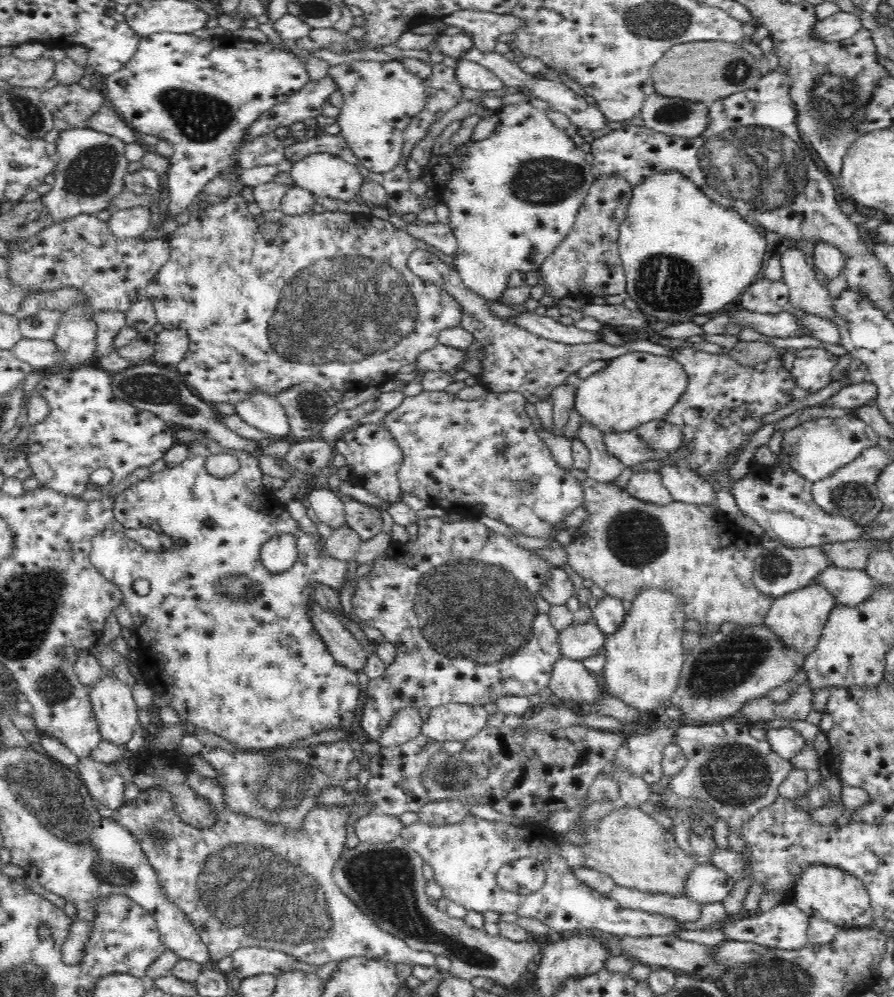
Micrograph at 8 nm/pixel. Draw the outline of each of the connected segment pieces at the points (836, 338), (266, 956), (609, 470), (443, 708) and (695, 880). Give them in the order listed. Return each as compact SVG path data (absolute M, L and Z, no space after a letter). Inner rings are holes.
M790 301L784 310L793 317L796 322L796 330L790 336L812 336L824 344L841 344L841 334L836 326L835 316L816 315L816 312L808 311L808 308L800 307Z
M252 945L234 950L230 957L232 976L240 978L241 981L264 972L276 975L280 971L290 970L293 961L286 953Z
M582 424L578 438L589 451L588 468L585 470L587 477L596 482L615 482L625 466L607 450L605 434Z
M450 702L438 706L430 707L430 714L426 718L426 722L423 722L421 727L421 736L430 739L431 741L444 740L460 740L467 741L473 738L479 731L487 726L488 712L484 710L484 705L464 705L463 703Z
M710 863L696 864L682 886L682 894L690 901L705 905L721 902L732 890L735 880Z

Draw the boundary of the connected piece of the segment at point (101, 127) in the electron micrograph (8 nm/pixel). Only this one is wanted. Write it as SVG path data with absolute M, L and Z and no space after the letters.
M101 103L100 106L96 106L96 110L92 114L88 114L86 127L116 136L127 144L139 142L138 134L122 120L122 117L108 103Z

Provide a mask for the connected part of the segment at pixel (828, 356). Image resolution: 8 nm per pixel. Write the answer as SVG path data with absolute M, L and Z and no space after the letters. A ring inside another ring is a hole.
M821 347L800 349L795 355L797 357L794 359L791 369L795 378L794 386L807 390L811 395L812 393L820 392L820 390L826 388L826 386L834 381L832 370L836 368L839 356Z

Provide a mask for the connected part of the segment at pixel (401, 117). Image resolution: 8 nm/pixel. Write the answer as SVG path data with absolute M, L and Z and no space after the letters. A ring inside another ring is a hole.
M399 60L391 61L353 61L330 66L328 72L338 83L344 102L337 116L341 135L346 139L350 150L361 160L362 166L374 173L386 173L398 166L405 143L404 131L410 121L424 108L423 79L409 72Z

